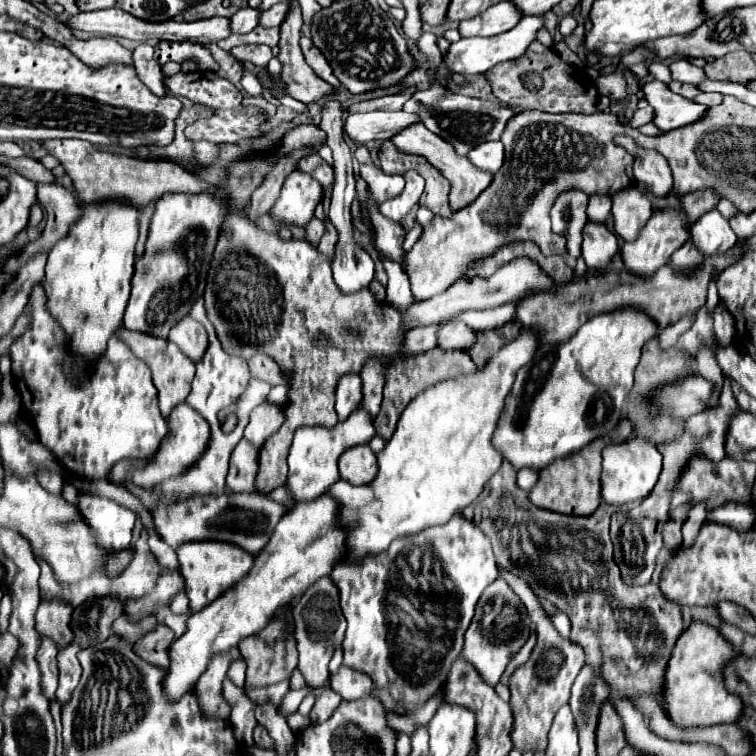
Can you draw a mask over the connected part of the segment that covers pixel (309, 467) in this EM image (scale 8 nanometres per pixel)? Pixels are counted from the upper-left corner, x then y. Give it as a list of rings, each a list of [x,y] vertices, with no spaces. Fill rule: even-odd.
[[[358,408],[352,412],[350,418],[360,420],[362,428],[358,432],[358,428],[354,426],[344,426],[342,422],[338,422],[334,428],[320,428],[320,426],[310,426],[310,428],[300,428],[294,434],[294,442],[288,454],[288,466],[290,466],[290,474],[288,474],[288,488],[294,492],[296,502],[300,500],[316,500],[320,498],[324,492],[328,492],[328,488],[338,482],[338,458],[344,450],[352,448],[352,446],[360,446],[360,444],[368,444],[370,438],[376,436],[372,422],[372,416],[366,414],[364,408]]]

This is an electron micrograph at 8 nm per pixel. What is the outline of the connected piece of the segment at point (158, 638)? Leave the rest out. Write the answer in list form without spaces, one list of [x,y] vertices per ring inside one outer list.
[[[158,624],[152,632],[148,632],[142,640],[138,640],[134,644],[134,652],[138,656],[144,656],[144,660],[154,662],[154,664],[162,664],[164,668],[168,668],[170,658],[168,658],[168,650],[174,642],[174,632],[172,628],[168,628],[166,624]]]

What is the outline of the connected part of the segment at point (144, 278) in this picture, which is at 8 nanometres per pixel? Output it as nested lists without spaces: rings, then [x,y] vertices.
[[[162,196],[154,206],[144,254],[134,264],[132,294],[122,326],[126,330],[168,338],[168,332],[202,298],[212,252],[220,234],[224,204],[212,196]]]

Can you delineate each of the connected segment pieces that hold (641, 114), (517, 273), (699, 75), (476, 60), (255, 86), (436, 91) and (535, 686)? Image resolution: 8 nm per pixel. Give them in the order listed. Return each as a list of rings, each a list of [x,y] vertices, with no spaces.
[[[650,105],[637,109],[633,114],[633,118],[627,119],[623,114],[618,115],[620,122],[628,124],[631,128],[638,128],[646,123],[652,122],[654,118],[654,110]]]
[[[512,260],[512,264],[506,264],[504,268],[496,270],[490,278],[480,278],[480,280],[456,280],[446,292],[440,296],[434,296],[424,302],[414,302],[402,312],[402,328],[414,330],[420,326],[430,326],[430,324],[446,324],[452,320],[456,314],[466,312],[466,310],[486,310],[486,308],[496,308],[506,302],[524,298],[528,290],[540,292],[544,288],[550,288],[554,282],[532,264],[532,260]]]
[[[674,62],[670,66],[672,70],[672,78],[678,82],[686,82],[686,84],[700,84],[702,80],[706,80],[704,70],[698,66],[692,66],[690,62]]]
[[[542,14],[540,16],[522,16],[522,20],[520,20],[520,24],[516,24],[516,28],[512,28],[510,32],[504,32],[500,36],[488,36],[488,38],[474,36],[474,38],[462,38],[462,40],[454,42],[448,50],[448,54],[444,56],[444,62],[454,72],[458,72],[462,76],[484,74],[486,70],[494,68],[500,62],[520,58],[528,50],[528,46],[536,40],[536,34],[540,28],[544,28],[544,16]]]
[[[236,60],[236,61],[240,63],[243,67],[243,74],[241,79],[241,85],[243,89],[247,93],[253,96],[258,96],[262,94],[262,86],[258,82],[258,79],[256,78],[256,76],[244,68],[243,62],[241,62],[240,60]]]
[[[423,32],[421,38],[417,42],[418,48],[426,56],[428,70],[426,74],[432,85],[428,90],[422,92],[414,92],[410,96],[410,100],[404,104],[406,112],[416,112],[418,116],[422,116],[422,124],[426,128],[430,128],[434,134],[438,134],[440,138],[448,140],[458,154],[468,154],[472,148],[476,148],[482,142],[488,140],[500,140],[504,126],[508,124],[508,120],[512,116],[518,114],[518,110],[514,108],[504,108],[500,102],[490,102],[490,100],[476,100],[470,96],[462,96],[462,94],[452,94],[452,96],[444,96],[444,86],[440,86],[434,77],[434,73],[442,61],[442,54],[436,44],[437,36],[431,32]]]
[[[506,570],[500,572],[500,574],[508,580],[508,584],[520,596],[526,610],[530,612],[532,622],[538,628],[538,638],[536,638],[536,646],[530,654],[530,660],[526,664],[518,666],[516,672],[512,674],[512,678],[510,678],[510,694],[512,694],[510,706],[512,706],[512,712],[514,712],[512,742],[514,742],[514,748],[520,750],[520,752],[528,752],[528,750],[544,752],[546,746],[548,746],[548,730],[552,726],[552,720],[554,720],[556,712],[568,702],[570,688],[572,688],[580,668],[584,666],[584,650],[582,650],[580,644],[562,638],[554,630],[550,620],[544,616],[542,604],[536,600],[534,592],[528,588],[528,584],[524,584],[524,580],[520,580],[518,576],[508,574]]]

